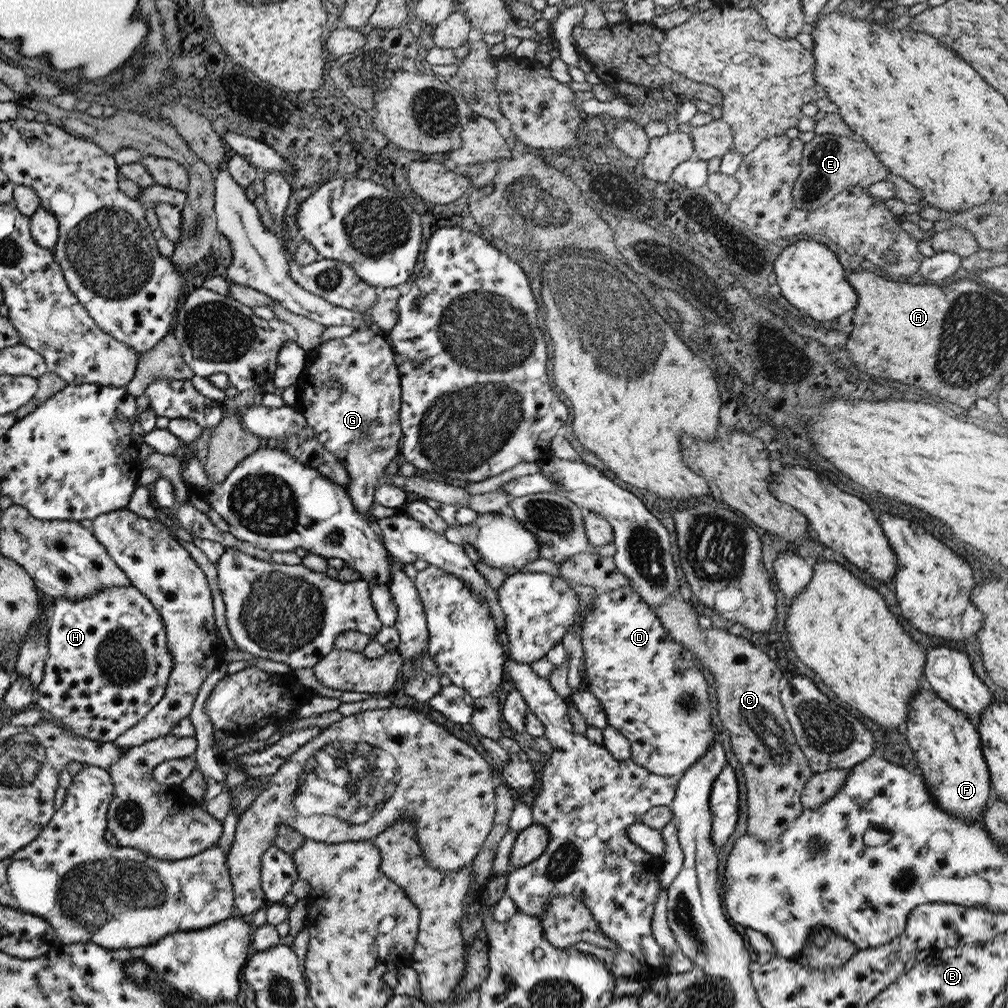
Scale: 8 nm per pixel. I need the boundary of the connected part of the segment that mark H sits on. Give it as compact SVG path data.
M111 586L111 588L103 588L95 594L91 594L89 598L81 598L81 600L67 600L67 598L57 598L54 600L49 611L48 618L48 635L47 635L47 656L44 660L42 668L42 677L38 682L37 687L37 706L41 708L41 711L45 712L48 717L54 717L58 719L64 727L70 728L77 736L88 738L97 742L113 742L120 734L123 734L130 726L141 721L149 711L155 706L161 697L163 696L166 682L173 666L172 656L169 655L169 649L167 649L167 638L165 637L165 628L163 628L163 622L161 617L149 600L145 596L139 593L135 588L127 586L127 588L117 588L117 586Z

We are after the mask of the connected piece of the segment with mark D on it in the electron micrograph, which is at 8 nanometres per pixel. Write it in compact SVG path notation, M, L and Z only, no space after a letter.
M630 586L623 588L615 588L615 590L607 590L598 593L593 600L593 610L591 614L584 618L582 622L581 632L579 632L581 647L583 648L584 671L585 677L582 682L582 688L589 691L600 703L601 710L605 712L605 720L607 726L618 730L630 744L630 759L651 774L667 777L680 777L685 770L689 768L698 758L707 750L710 742L717 737L717 733L710 723L709 718L709 700L707 699L707 683L701 675L701 666L682 644L675 642L668 637L665 628L661 626L660 620L656 617L655 612L650 609L638 596Z

